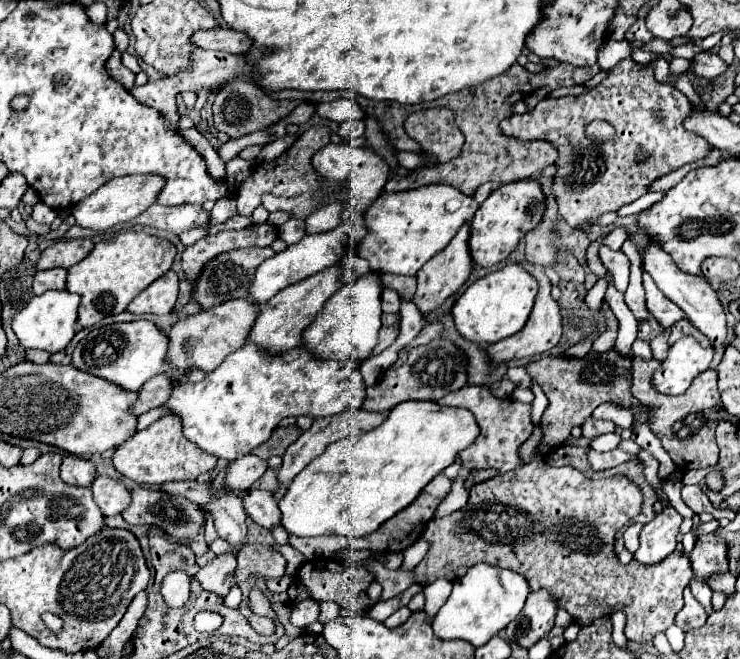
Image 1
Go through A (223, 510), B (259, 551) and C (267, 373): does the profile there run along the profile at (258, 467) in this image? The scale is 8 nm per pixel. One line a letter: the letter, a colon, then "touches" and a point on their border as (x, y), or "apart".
A: touches (236, 491)
B: apart
C: touches (241, 457)

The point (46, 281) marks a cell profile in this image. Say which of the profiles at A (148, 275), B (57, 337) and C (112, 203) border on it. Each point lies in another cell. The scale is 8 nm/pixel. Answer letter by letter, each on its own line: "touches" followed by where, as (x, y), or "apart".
A: touches (66, 278)
B: touches (48, 290)
C: apart

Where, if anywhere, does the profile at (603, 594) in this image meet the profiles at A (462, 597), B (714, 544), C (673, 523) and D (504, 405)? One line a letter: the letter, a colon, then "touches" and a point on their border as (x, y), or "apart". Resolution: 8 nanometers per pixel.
A: touches (498, 567)
B: touches (690, 565)
C: touches (653, 563)
D: touches (511, 469)

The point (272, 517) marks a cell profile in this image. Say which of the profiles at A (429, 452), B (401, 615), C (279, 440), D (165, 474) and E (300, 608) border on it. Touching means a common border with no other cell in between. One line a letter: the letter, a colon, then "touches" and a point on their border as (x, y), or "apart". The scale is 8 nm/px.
A: touches (280, 512)
B: apart
C: apart
D: apart
E: apart

